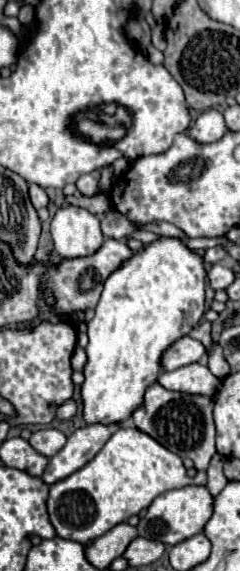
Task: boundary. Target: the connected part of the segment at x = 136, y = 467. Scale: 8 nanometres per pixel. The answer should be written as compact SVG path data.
M121 427L87 465L49 485L49 521L59 537L85 545L117 523L147 509L157 495L191 484L196 485L198 481L187 477L179 455L171 453L137 427Z

